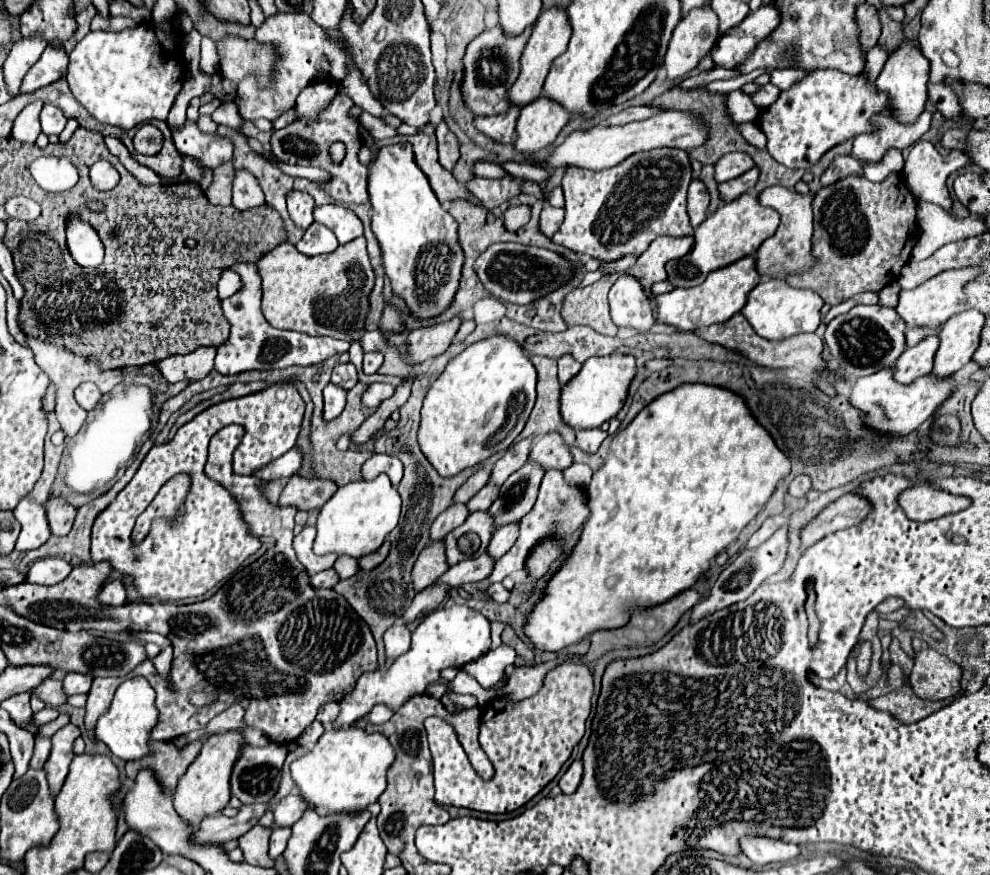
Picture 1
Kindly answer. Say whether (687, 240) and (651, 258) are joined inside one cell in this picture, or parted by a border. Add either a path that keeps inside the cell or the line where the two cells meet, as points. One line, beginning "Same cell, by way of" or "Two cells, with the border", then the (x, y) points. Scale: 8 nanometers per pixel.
Same cell, by way of (669, 251)

